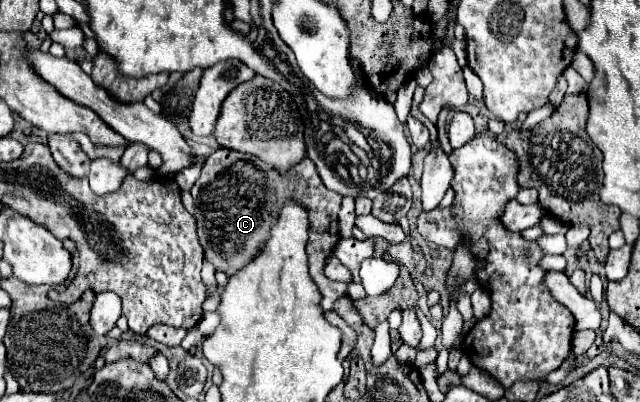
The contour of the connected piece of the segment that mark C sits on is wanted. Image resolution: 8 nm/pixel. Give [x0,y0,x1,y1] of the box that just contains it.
[190,148,346,310]

